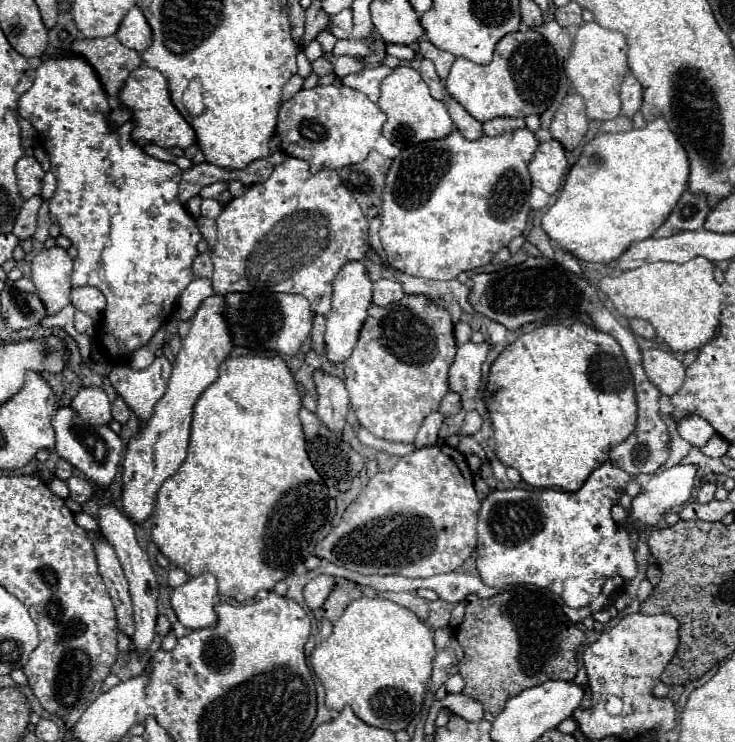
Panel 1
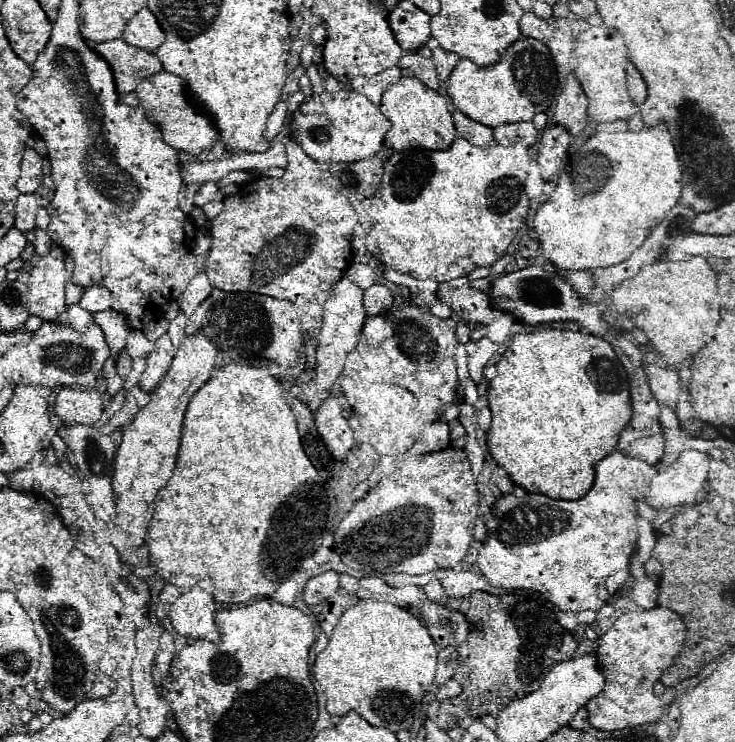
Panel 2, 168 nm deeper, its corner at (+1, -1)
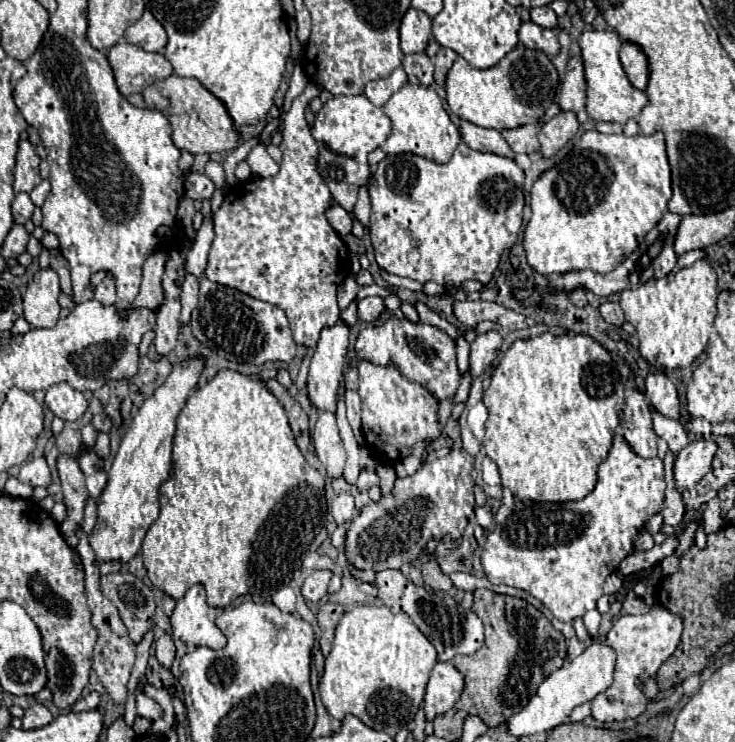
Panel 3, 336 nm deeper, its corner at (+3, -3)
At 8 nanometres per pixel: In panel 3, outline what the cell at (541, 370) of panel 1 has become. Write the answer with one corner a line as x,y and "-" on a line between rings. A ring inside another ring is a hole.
543,333
535,339
515,341
509,347
493,371
483,403
489,409
483,447
497,463
503,487
519,501
577,501
593,491
597,467
609,453
615,429
621,421
623,383
609,351
589,335
555,337

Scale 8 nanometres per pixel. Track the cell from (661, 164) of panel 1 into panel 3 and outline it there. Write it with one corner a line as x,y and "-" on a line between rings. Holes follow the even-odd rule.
629,119
625,123
625,129
623,129
621,135
603,135
599,131
585,131
579,139
579,143
575,141
573,143
573,149
551,169
543,171
539,175
539,179
533,183
533,189
531,189
531,209
533,209
533,215
525,227
525,233
523,233
523,249
525,249
525,257
527,257
527,263
541,275
551,275
551,273
569,273
569,271
579,271
579,269
591,269
595,273
609,273
613,271
619,263
623,263
637,247
639,243
645,239
645,235
659,223
659,219
667,213
667,201
671,197
671,169
669,169
669,161
667,161
667,153
665,153
665,139
659,133
653,133
653,135
637,135
639,133
639,125

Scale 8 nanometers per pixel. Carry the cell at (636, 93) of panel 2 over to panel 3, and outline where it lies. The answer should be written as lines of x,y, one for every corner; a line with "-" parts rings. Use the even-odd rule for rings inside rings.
623,41
621,43
621,63
623,63
623,69
629,77
629,81
633,83
633,87
643,91
649,81
649,63
647,63
647,55
641,51
641,47
631,41

